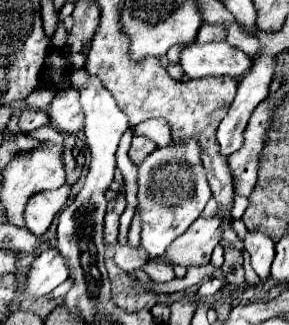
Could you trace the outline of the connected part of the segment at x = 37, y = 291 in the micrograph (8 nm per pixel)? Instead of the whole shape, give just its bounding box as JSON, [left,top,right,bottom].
[22,248,68,300]

